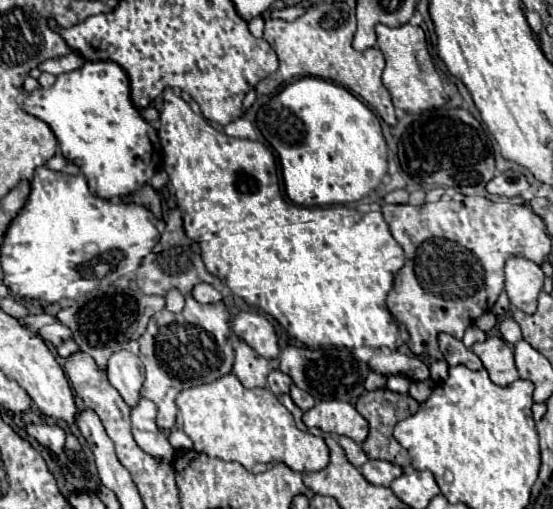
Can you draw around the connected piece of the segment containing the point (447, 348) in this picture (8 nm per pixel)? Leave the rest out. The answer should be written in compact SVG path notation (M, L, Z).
M439 334L439 346L441 346L441 352L443 352L443 356L445 356L445 360L447 360L449 366L463 364L469 370L483 368L481 360L473 354L473 350L465 348L465 344L461 340L453 338L451 334Z

